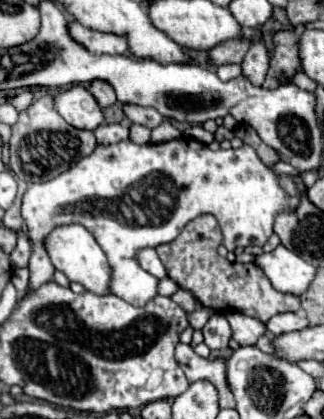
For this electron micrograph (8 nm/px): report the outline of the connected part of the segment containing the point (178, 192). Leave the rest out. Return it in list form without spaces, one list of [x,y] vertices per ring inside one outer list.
[[[192,137],[174,139],[166,143],[148,143],[136,145],[132,141],[120,141],[108,147],[96,147],[92,155],[80,159],[74,167],[66,173],[54,177],[46,183],[34,183],[22,197],[22,219],[26,223],[26,235],[32,243],[32,257],[30,257],[30,291],[36,291],[40,285],[46,285],[54,277],[54,265],[46,251],[46,237],[52,229],[60,225],[80,223],[86,227],[96,243],[104,249],[114,275],[114,295],[122,297],[124,301],[144,307],[150,299],[158,295],[158,277],[144,271],[136,259],[136,253],[146,247],[160,247],[164,243],[172,243],[182,225],[190,219],[198,217],[200,213],[212,213],[222,231],[230,231],[230,251],[236,247],[246,245],[264,245],[266,239],[272,235],[274,215],[278,211],[294,211],[298,207],[298,199],[290,199],[276,181],[276,175],[258,159],[256,151],[250,145],[242,145],[240,149],[208,149],[204,143],[194,141]]]

